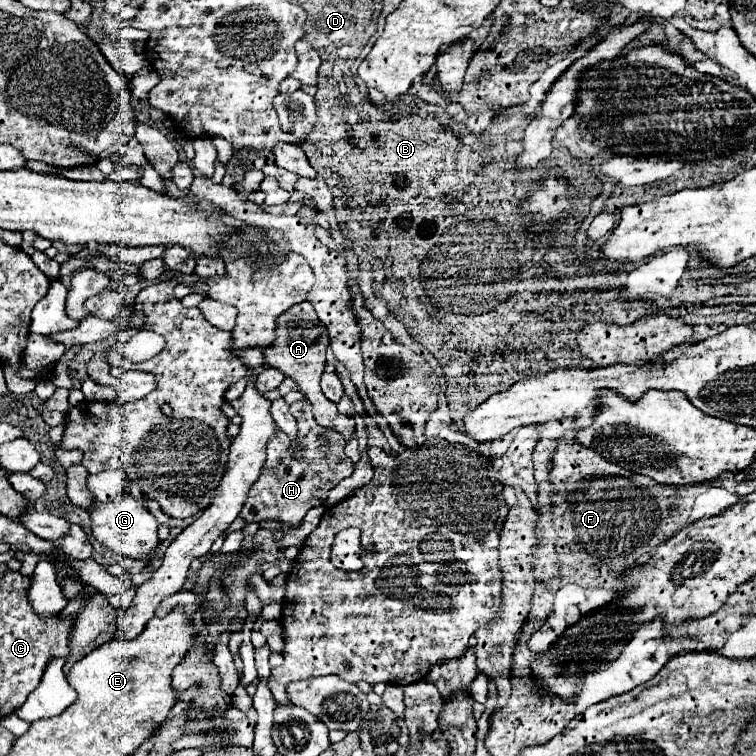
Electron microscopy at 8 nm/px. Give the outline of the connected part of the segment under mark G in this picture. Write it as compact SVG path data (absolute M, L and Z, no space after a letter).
M127 490L121 492L121 496L117 496L117 500L111 500L111 502L93 500L93 504L89 506L89 516L91 516L93 538L99 544L119 554L125 554L129 558L147 558L147 554L159 544L159 538L157 538L159 524L155 516L145 506L141 506Z

